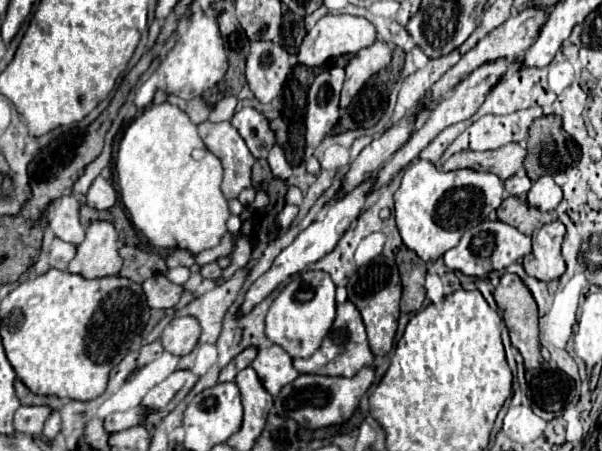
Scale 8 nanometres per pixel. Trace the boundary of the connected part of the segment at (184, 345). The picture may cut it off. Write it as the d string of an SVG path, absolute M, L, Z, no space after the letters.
M176 316L162 332L162 346L166 352L184 356L190 354L200 338L200 324L192 316Z

